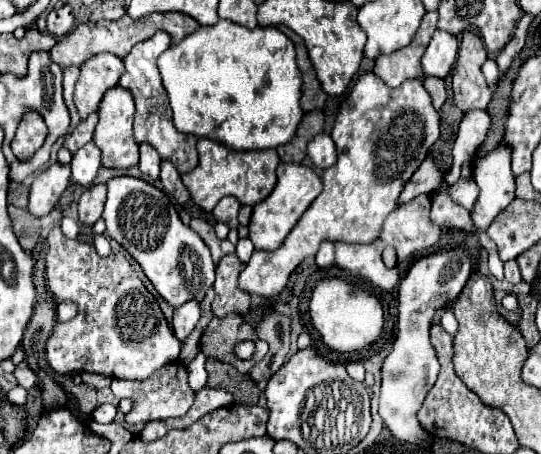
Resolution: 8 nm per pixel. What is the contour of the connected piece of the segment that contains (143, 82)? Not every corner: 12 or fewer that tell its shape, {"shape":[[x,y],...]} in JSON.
{"shape":[[158,30],[124,58],[120,86],[136,102],[134,138],[180,174],[198,164],[194,134],[172,124],[156,66],[170,46]]}

